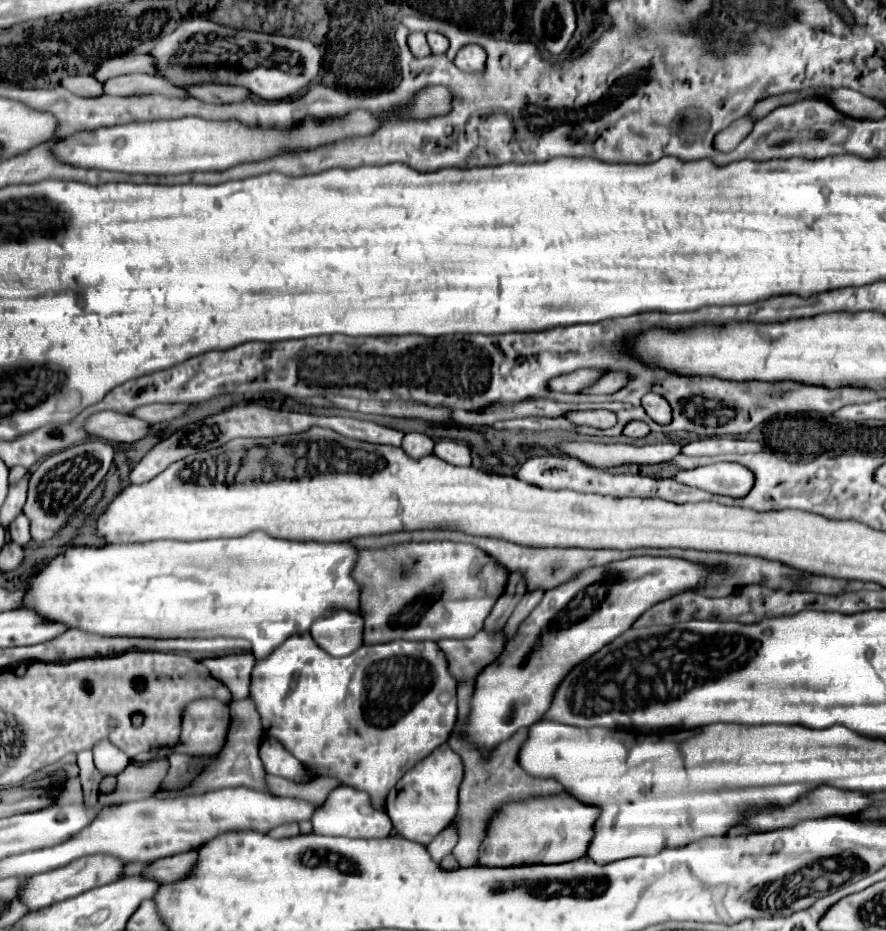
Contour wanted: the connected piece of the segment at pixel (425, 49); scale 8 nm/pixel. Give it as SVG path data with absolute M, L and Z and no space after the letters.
M412 32L408 36L408 46L410 46L410 50L412 50L414 56L426 56L426 54L432 52L430 46L428 46L428 42L426 42L426 36L422 32Z

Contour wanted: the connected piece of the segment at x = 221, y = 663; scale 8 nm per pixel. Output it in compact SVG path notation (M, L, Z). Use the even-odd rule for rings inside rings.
M250 652L212 656L202 662L216 680L230 688L234 700L242 700L246 694L250 694L250 676L256 662Z

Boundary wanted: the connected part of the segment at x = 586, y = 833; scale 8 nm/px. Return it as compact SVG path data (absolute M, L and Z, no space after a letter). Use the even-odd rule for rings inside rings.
M570 794L532 798L528 802L512 802L490 820L488 838L482 844L480 864L484 866L514 866L514 864L552 864L568 862L586 854L592 840L592 824L598 808L584 806Z

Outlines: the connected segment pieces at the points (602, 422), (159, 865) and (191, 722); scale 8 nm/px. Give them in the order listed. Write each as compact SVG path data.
M592 410L592 412L570 412L568 420L574 424L586 424L594 428L612 428L616 424L616 414L608 410Z
M198 852L176 854L176 856L170 856L170 858L160 858L160 860L152 862L146 868L146 872L148 872L148 876L156 876L158 880L172 884L172 882L184 880L192 872L196 860L198 860Z
M212 698L196 700L184 710L180 744L172 750L190 756L216 754L224 746L228 724L230 720L226 704Z

